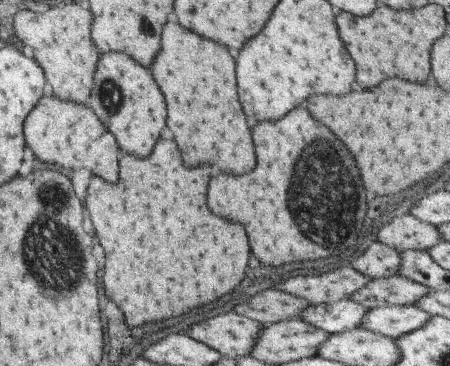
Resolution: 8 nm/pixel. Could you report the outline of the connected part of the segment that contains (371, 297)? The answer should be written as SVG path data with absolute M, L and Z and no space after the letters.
M398 274L388 278L372 279L350 299L373 309L388 305L414 305L432 291L434 290L414 279Z

